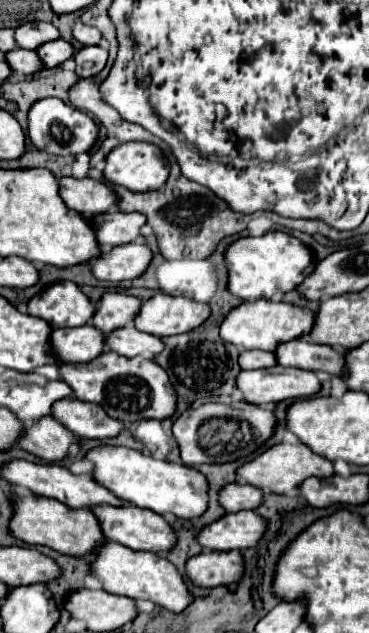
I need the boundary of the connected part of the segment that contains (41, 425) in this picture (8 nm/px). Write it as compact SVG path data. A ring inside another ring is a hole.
M46 415L38 419L38 423L26 427L22 439L18 439L18 445L48 463L56 463L66 457L70 443L76 441L76 435L72 435L64 425Z

